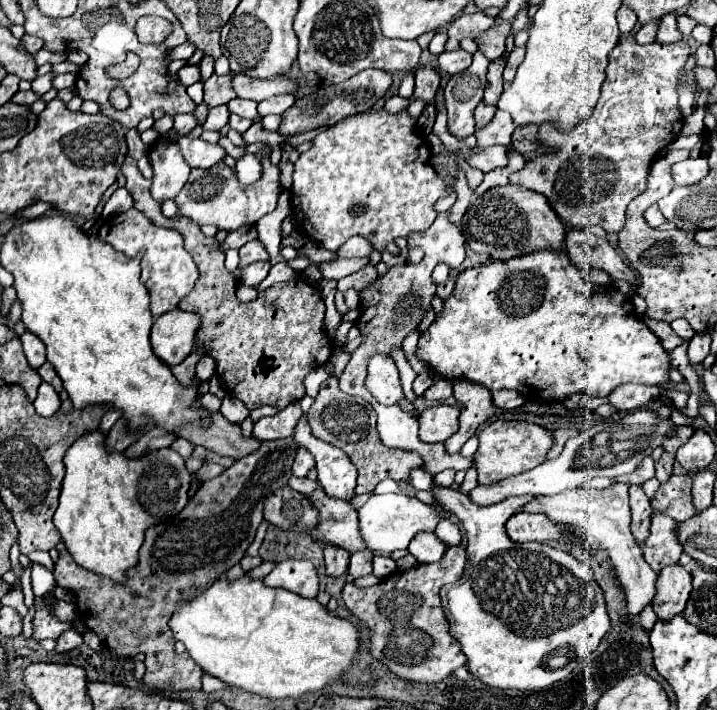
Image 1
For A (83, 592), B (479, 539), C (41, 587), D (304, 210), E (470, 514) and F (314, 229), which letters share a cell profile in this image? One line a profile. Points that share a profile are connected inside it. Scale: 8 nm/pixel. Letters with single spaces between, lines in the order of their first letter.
A
B E
C
D F

